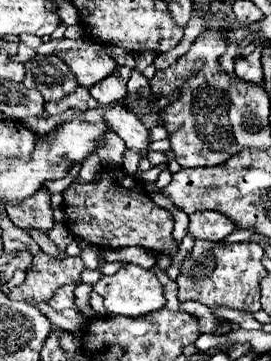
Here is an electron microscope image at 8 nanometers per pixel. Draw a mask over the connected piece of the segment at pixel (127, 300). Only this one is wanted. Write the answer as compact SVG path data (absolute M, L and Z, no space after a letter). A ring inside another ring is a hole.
M124 263L118 273L114 275L104 275L100 281L94 285L94 291L104 297L104 307L112 315L128 315L128 317L142 317L152 311L158 311L164 307L166 299L162 293L162 285L156 279L156 275L148 269L140 269L138 265L128 265Z

